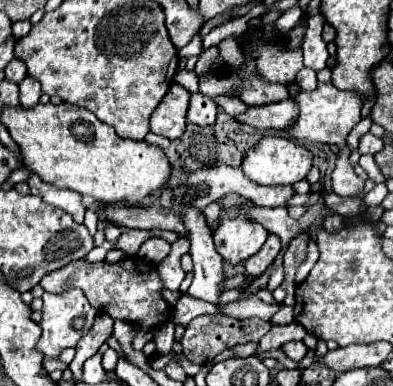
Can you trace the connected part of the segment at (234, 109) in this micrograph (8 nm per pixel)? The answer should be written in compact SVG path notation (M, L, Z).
M217 96L214 101L221 106L224 111L232 117L248 110L249 106L237 98L228 98L227 96Z

